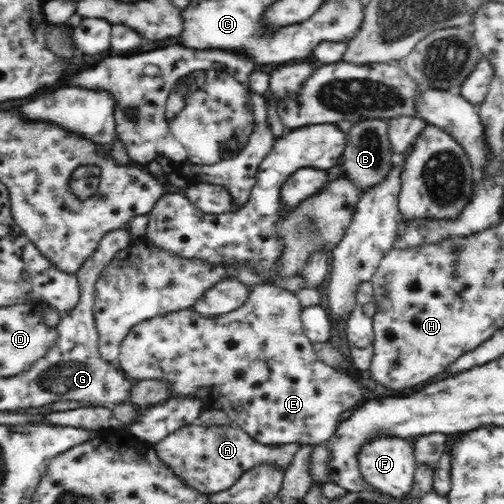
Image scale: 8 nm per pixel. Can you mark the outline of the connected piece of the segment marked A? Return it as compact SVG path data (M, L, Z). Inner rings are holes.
M231 423L219 426L186 425L153 444L153 447L157 456L169 465L169 468L172 468L172 471L177 473L185 484L188 484L190 488L196 488L198 492L209 493L211 496L230 488L240 476L255 465L276 464L281 465L281 468L287 468L294 454L300 449L300 444L267 447L256 442L247 432Z

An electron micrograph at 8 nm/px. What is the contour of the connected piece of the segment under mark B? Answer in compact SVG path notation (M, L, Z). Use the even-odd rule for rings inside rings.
M370 119L354 123L350 131L345 134L345 139L346 146L341 156L339 170L344 172L348 179L352 179L359 190L367 191L372 186L380 184L394 162L401 158L389 149L387 120Z

